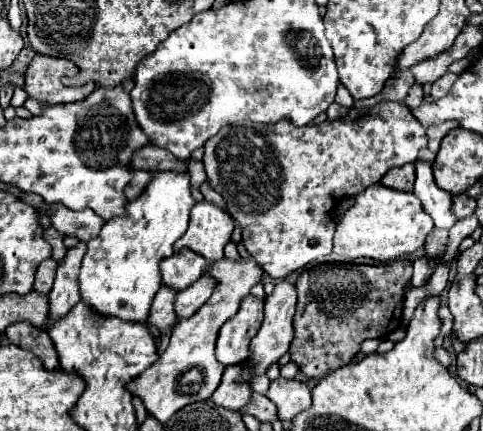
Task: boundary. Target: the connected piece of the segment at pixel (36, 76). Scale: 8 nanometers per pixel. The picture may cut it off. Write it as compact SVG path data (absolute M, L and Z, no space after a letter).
M36 55L24 73L24 91L28 95L24 107L32 115L38 115L42 111L42 105L72 103L86 99L96 89L94 83L82 87L62 85L62 77L74 77L74 75L78 75L78 67L74 67L70 59Z

